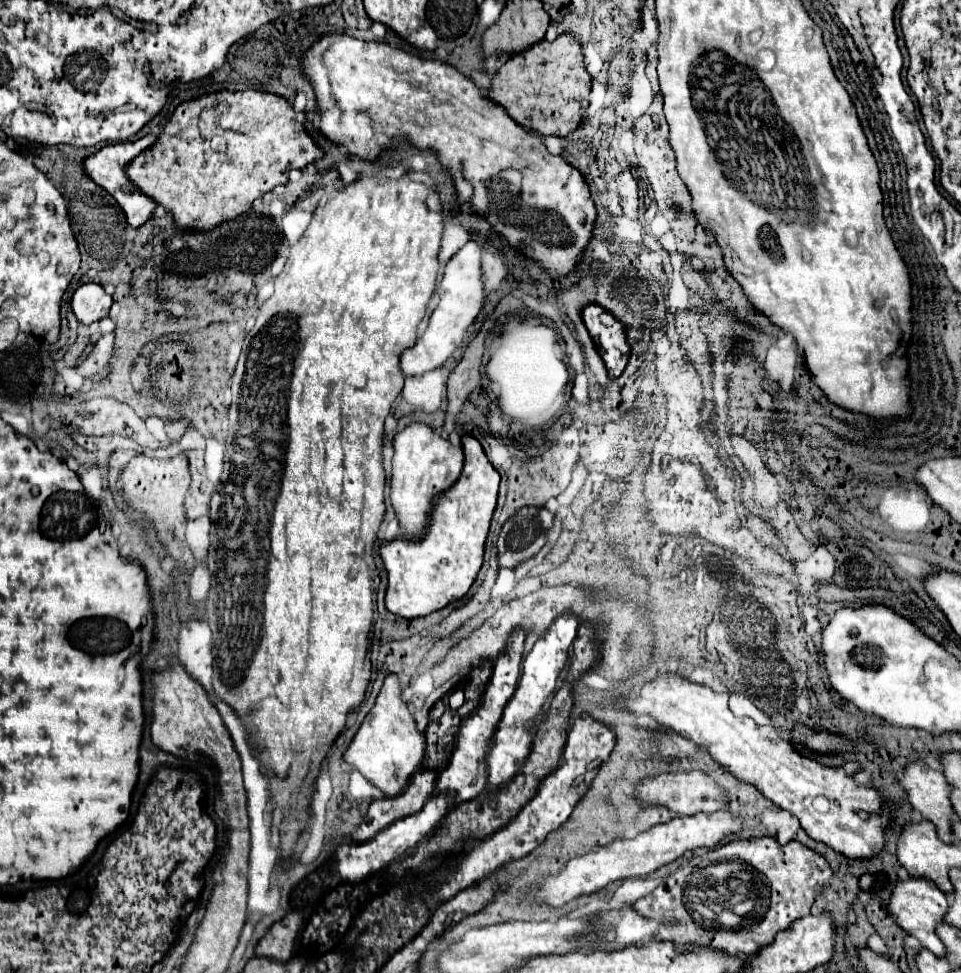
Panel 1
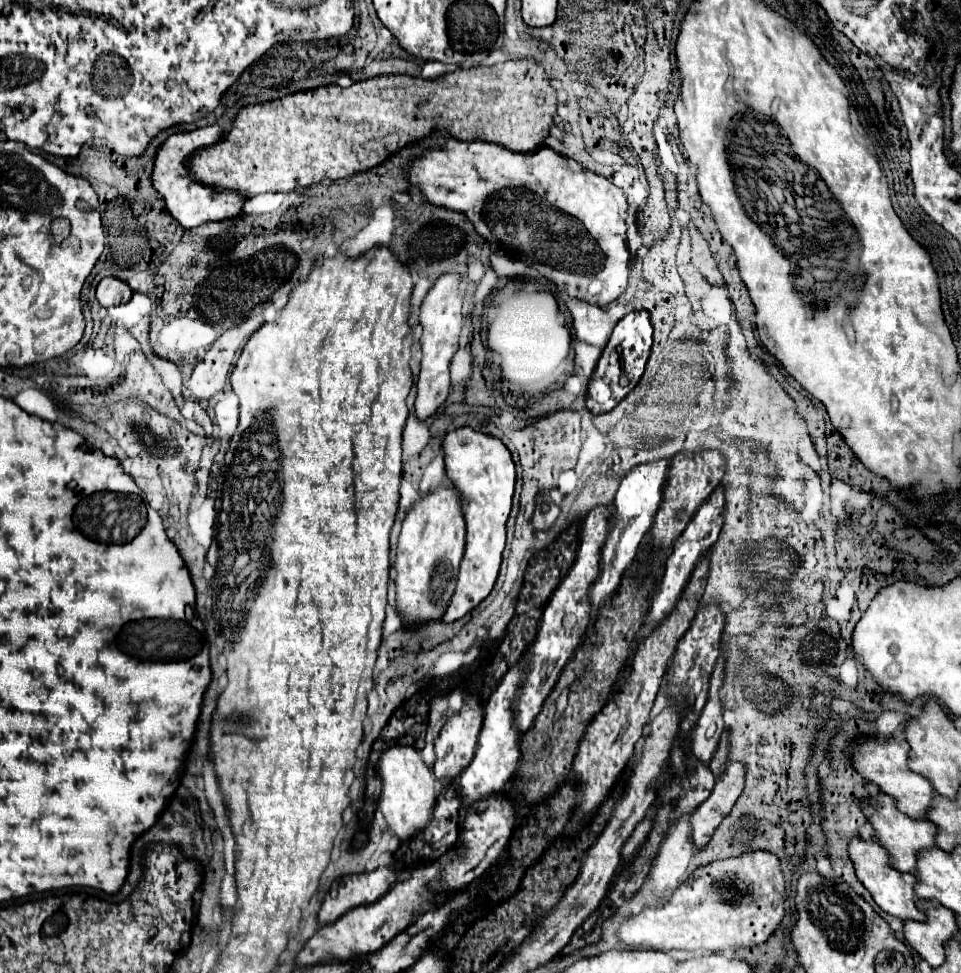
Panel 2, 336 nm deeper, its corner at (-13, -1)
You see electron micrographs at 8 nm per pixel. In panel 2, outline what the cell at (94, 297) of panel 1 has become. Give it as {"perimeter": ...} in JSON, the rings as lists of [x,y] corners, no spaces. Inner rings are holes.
{"perimeter":[[[113,276],[103,278],[97,286],[97,300],[103,308],[125,304],[131,300],[131,294],[133,294],[133,290],[129,288],[129,284],[119,278],[113,278]]]}

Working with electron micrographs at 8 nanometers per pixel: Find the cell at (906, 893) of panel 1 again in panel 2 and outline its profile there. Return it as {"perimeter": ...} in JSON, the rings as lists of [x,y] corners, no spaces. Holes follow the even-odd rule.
{"perimeter":[[[853,838],[849,842],[849,856],[851,856],[851,862],[855,864],[859,882],[869,890],[869,894],[873,896],[875,904],[881,910],[885,910],[887,914],[897,916],[901,920],[917,920],[917,922],[925,920],[925,914],[915,906],[913,886],[915,886],[917,878],[913,874],[903,874],[903,872],[897,872],[895,868],[891,868],[889,860],[887,860],[887,850],[881,844],[877,844],[875,840]]]}

